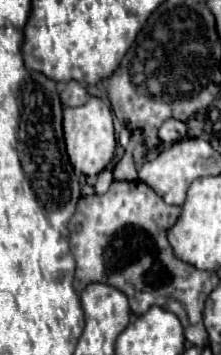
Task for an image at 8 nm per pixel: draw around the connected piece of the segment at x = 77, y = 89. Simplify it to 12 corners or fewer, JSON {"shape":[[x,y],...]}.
{"shape":[[69,81],[61,91],[61,103],[83,105],[89,99],[85,87]]}

